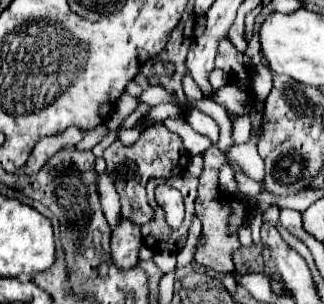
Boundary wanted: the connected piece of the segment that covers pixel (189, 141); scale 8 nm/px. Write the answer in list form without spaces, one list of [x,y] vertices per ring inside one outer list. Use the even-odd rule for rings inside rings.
[[[167,118],[164,124],[170,131],[180,136],[190,156],[201,154],[213,145],[209,138],[193,131],[193,128],[185,120]]]

